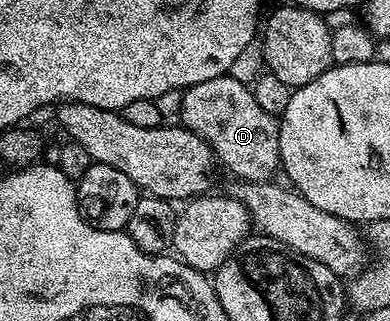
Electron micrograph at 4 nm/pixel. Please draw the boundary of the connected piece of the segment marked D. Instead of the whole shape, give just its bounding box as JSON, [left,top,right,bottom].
[177,73,280,182]

